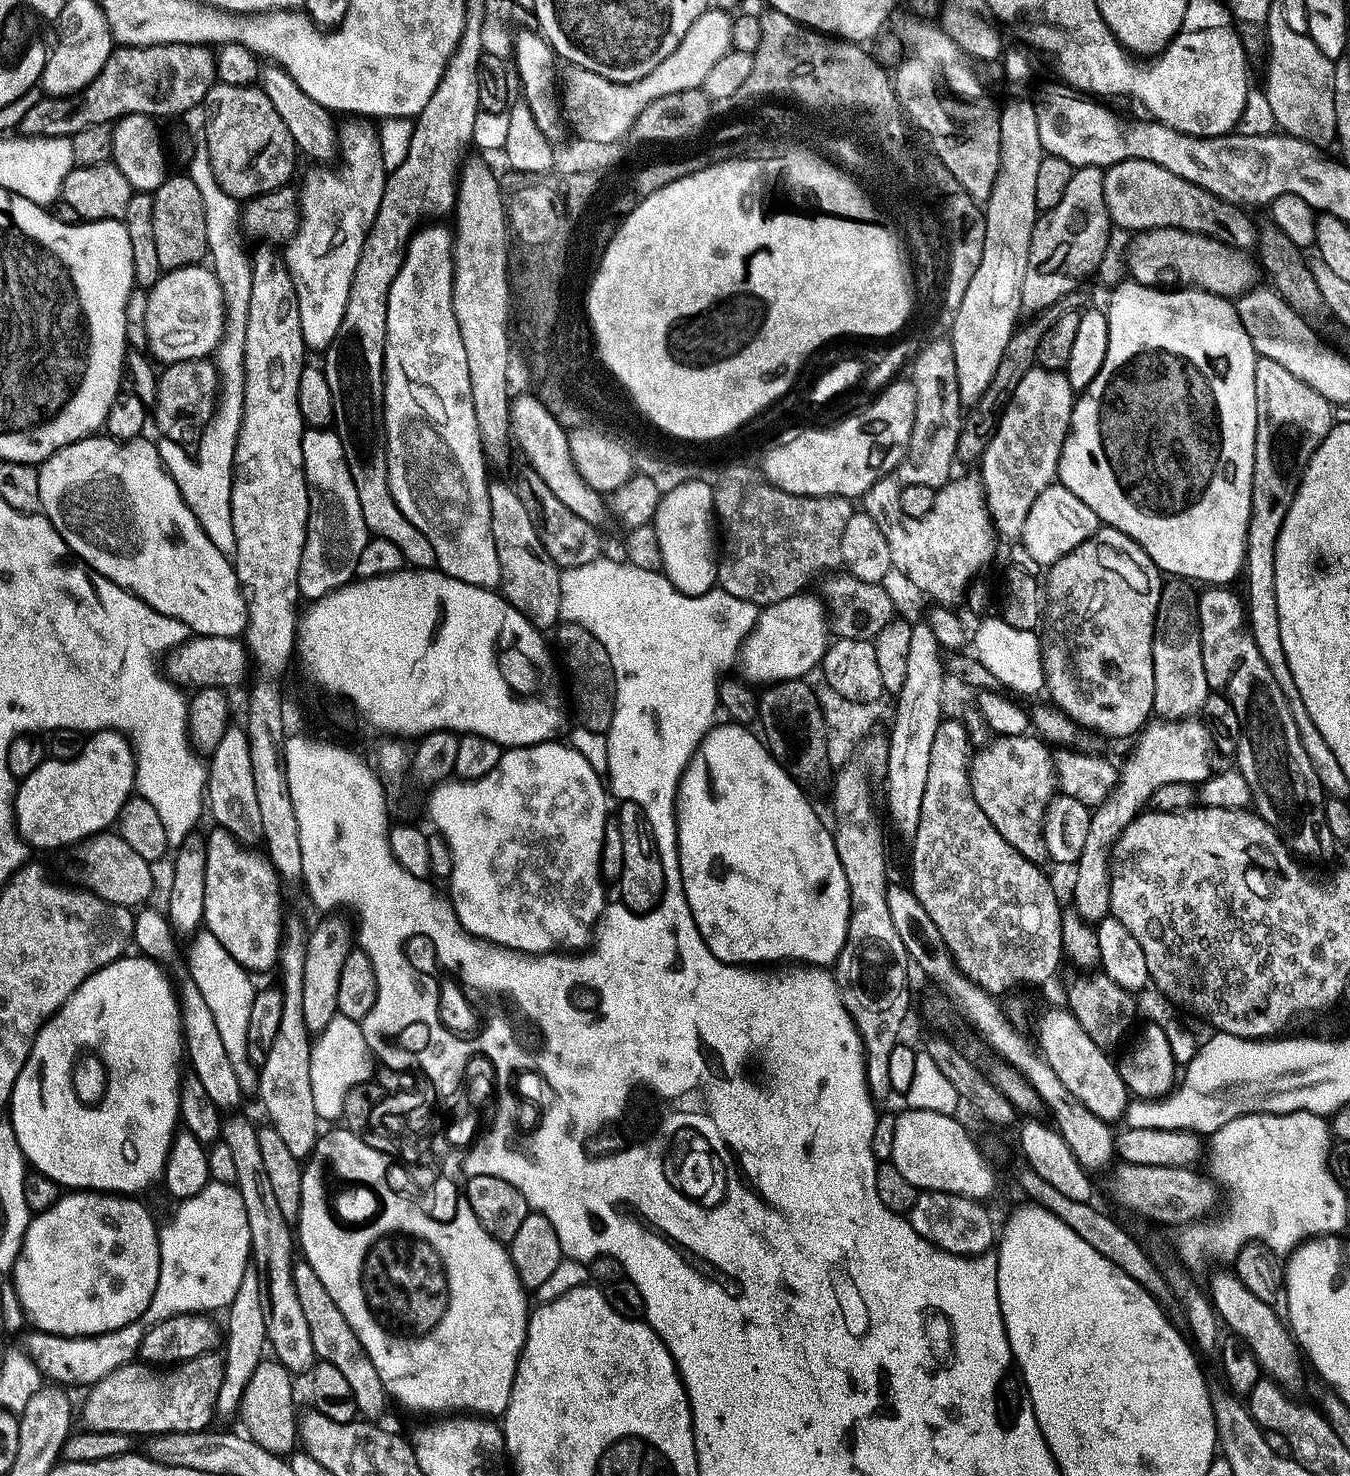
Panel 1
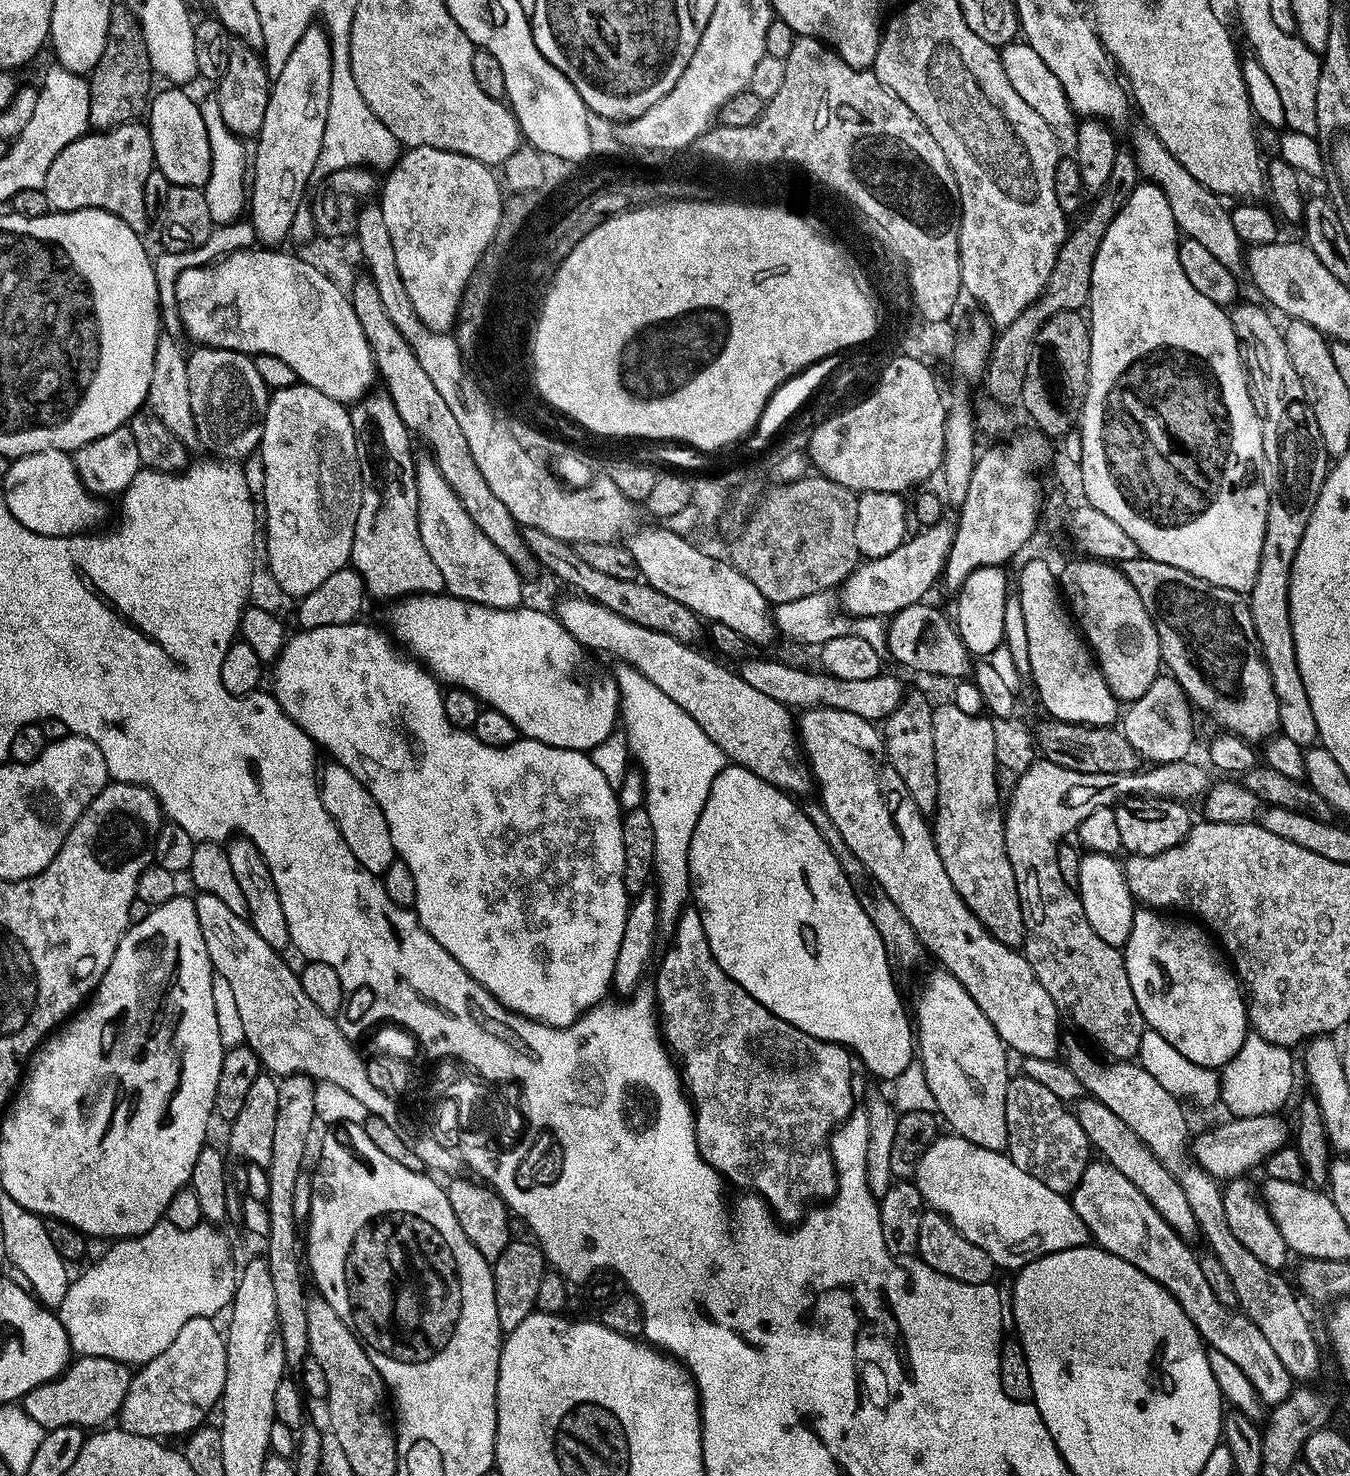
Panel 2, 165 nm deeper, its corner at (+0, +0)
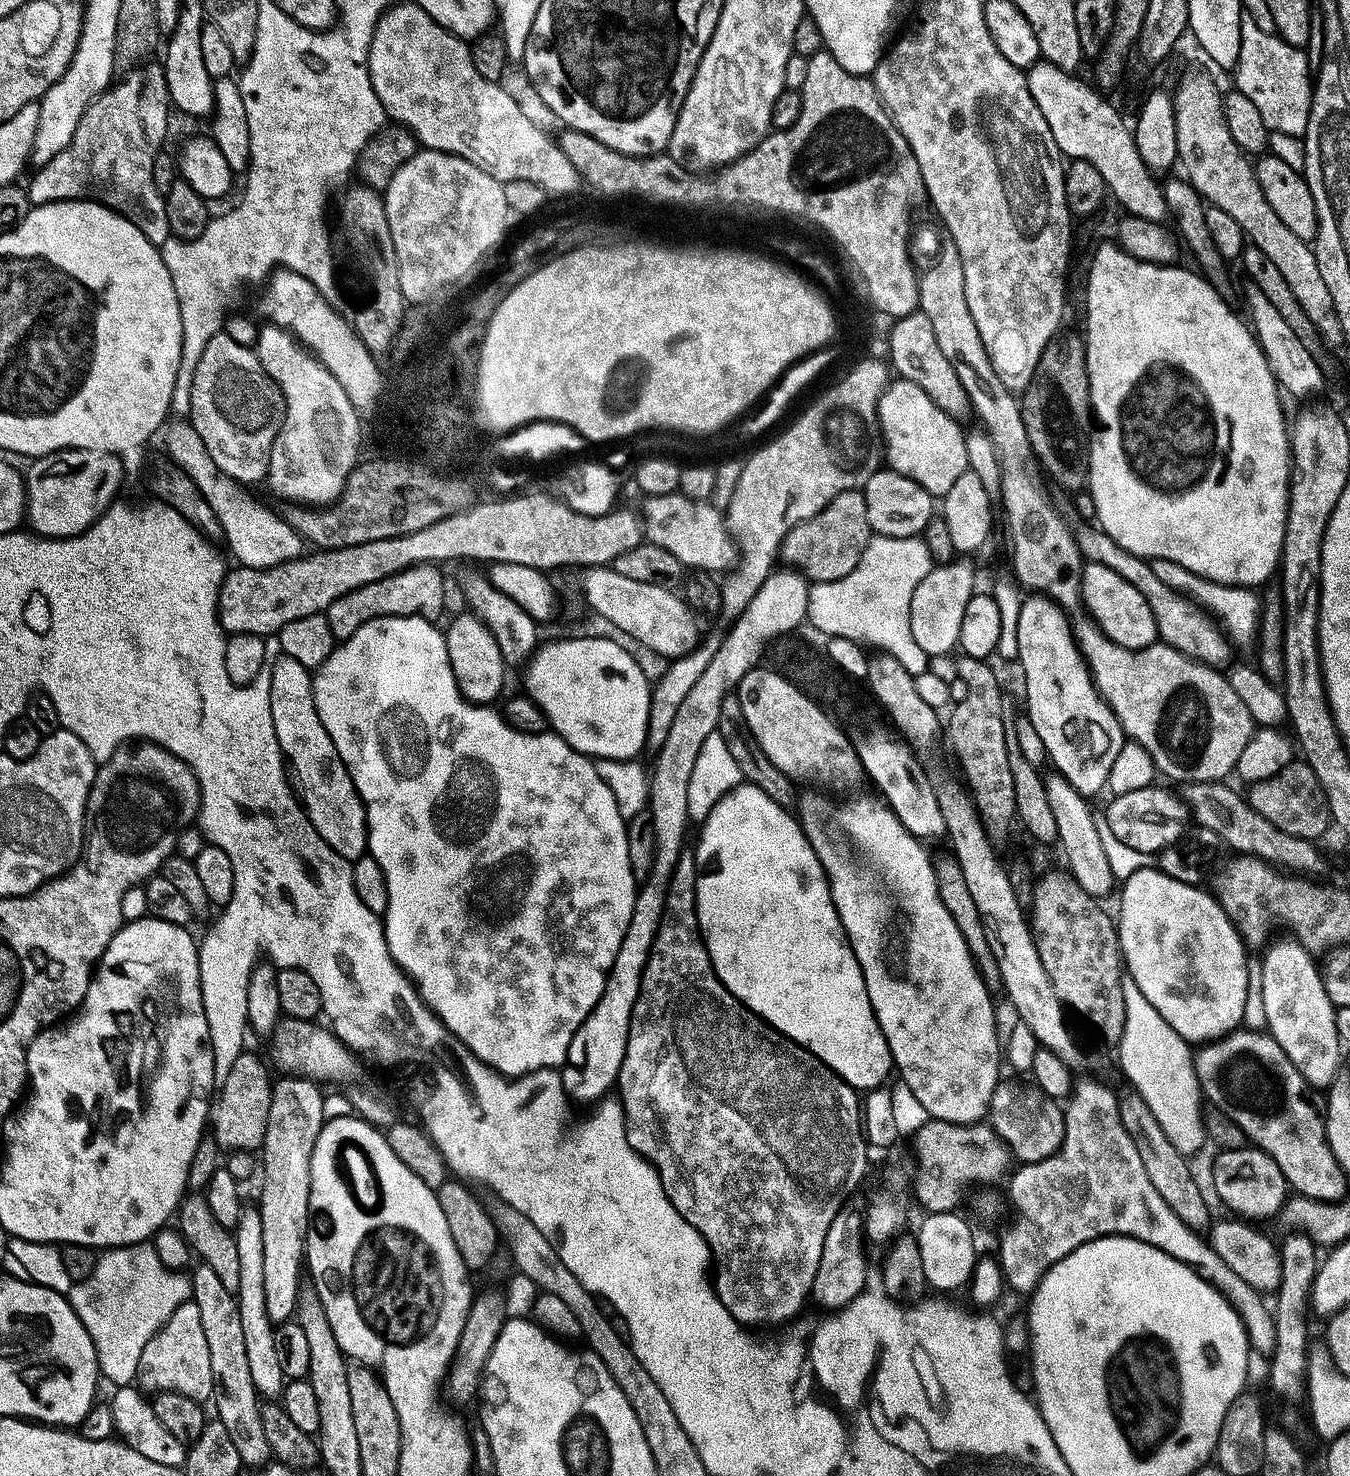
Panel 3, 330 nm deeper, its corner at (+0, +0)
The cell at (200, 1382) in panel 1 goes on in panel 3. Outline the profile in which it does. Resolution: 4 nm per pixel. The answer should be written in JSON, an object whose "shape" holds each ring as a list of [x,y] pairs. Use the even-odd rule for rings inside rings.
{"shape":[[[194,1302],[181,1306],[166,1322],[166,1326],[162,1326],[162,1330],[150,1342],[150,1346],[146,1346],[146,1350],[142,1350],[142,1358],[138,1362],[136,1384],[148,1394],[150,1392],[152,1392],[151,1394],[173,1392],[199,1402],[211,1401],[215,1397],[216,1375],[214,1366],[210,1366],[210,1342],[206,1342],[206,1330],[202,1326],[202,1310],[198,1310],[198,1306]]]}

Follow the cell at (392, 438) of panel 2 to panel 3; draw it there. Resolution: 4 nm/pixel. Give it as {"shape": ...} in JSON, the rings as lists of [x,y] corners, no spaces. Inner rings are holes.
{"shape":[[[418,564],[415,568],[399,572],[397,576],[390,576],[382,582],[346,594],[346,598],[334,602],[334,606],[327,610],[330,630],[334,630],[337,641],[343,642],[358,634],[358,630],[362,630],[362,626],[372,620],[381,620],[387,616],[422,616],[425,620],[435,621],[436,616],[444,612],[444,576],[440,572],[443,571],[439,567]]]}

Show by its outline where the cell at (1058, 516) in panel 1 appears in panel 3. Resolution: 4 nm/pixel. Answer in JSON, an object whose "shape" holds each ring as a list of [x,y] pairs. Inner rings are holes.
{"shape":[[[1154,560],[1151,561],[1151,565],[1154,574],[1158,574],[1158,578],[1162,578],[1162,582],[1166,582],[1166,586],[1170,586],[1175,592],[1187,597],[1193,604],[1203,609],[1207,615],[1215,618],[1237,649],[1248,648],[1251,644],[1253,647],[1257,643],[1260,635],[1262,600],[1253,589],[1231,588],[1225,584],[1216,584],[1213,580],[1204,580],[1174,562]]]}

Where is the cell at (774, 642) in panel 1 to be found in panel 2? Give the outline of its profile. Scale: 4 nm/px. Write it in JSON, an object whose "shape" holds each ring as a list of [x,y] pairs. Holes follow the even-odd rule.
{"shape":[[[946,518],[934,527],[923,529],[918,533],[920,535],[909,537],[886,558],[861,563],[842,586],[843,611],[855,619],[883,619],[923,603],[936,582],[938,584],[941,581],[956,538],[956,527],[951,519]]]}

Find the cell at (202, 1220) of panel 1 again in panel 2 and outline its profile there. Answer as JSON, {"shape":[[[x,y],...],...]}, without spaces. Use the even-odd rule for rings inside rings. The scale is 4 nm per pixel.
{"shape":[[[161,1222],[146,1234],[113,1243],[112,1249],[93,1268],[71,1281],[65,1301],[58,1309],[73,1353],[77,1357],[110,1358],[129,1366],[143,1366],[174,1346],[174,1338],[182,1334],[186,1322],[194,1322],[194,1318],[210,1320],[219,1317],[219,1312],[227,1313],[236,1296],[238,1273],[227,1235],[220,1231],[216,1226],[178,1230],[178,1226]]]}

